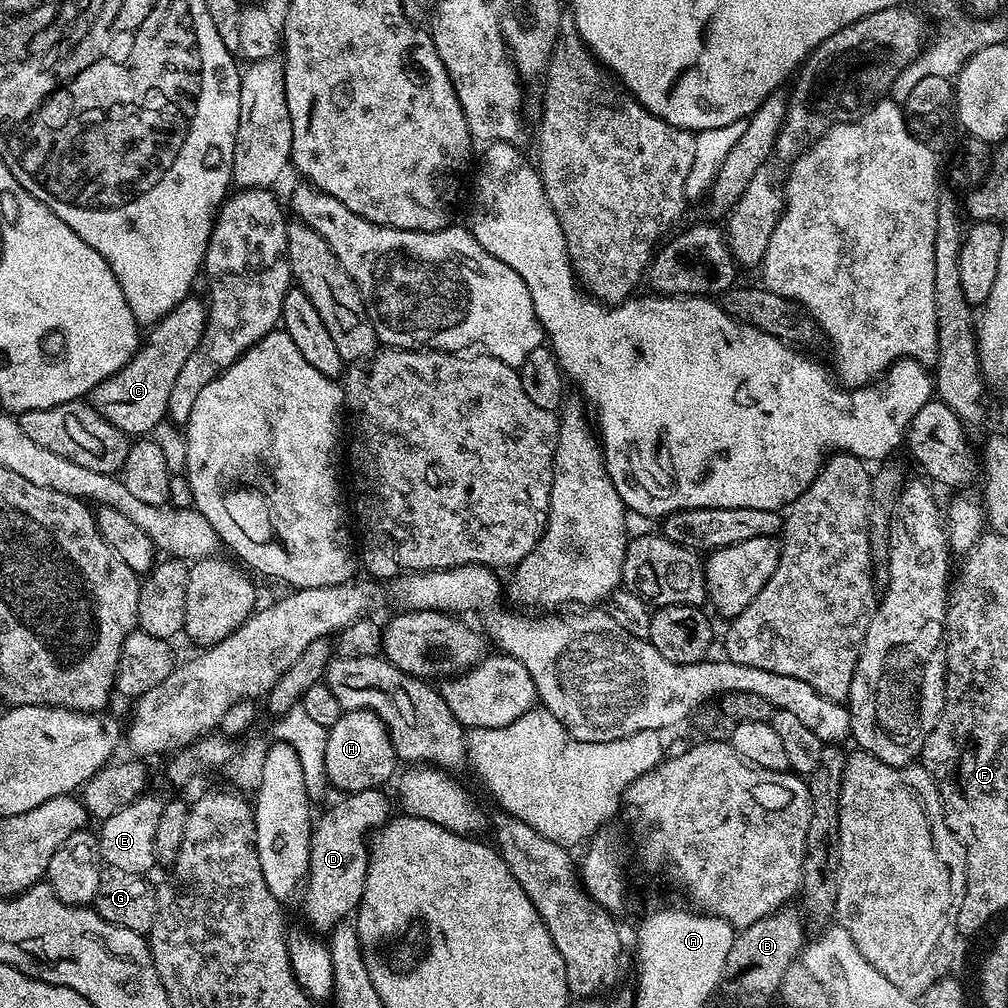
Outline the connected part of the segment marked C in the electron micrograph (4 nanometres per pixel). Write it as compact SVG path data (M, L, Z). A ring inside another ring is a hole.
M190 294L182 302L178 302L178 306L174 306L174 310L170 310L159 320L157 324L151 325L149 334L141 343L140 347L130 358L130 362L116 372L110 378L103 380L98 386L94 386L94 390L90 394L90 403L92 408L102 414L102 418L106 418L106 422L110 422L119 430L132 438L140 438L151 428L156 428L168 415L168 403L170 402L170 390L174 390L174 381L178 378L182 365L186 363L186 358L190 358L190 354L194 354L194 350L198 346L198 342L204 333L204 327L208 321L208 309L203 299L195 300L195 295Z

